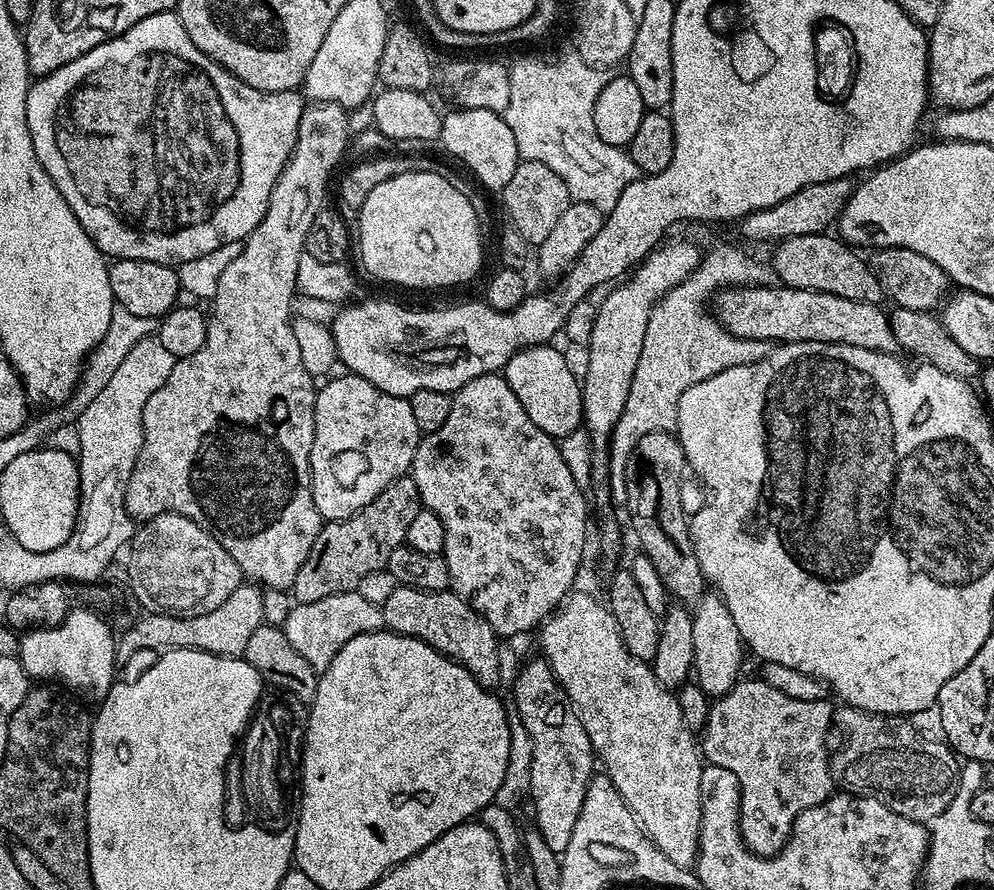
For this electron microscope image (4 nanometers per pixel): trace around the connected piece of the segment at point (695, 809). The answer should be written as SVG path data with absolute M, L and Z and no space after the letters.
M573 591L563 605L557 608L540 625L538 635L540 635L540 648L544 651L541 652L543 659L547 660L549 666L554 670L556 680L559 681L560 687L563 688L569 704L576 709L576 717L582 722L599 763L600 760L604 763L603 771L612 780L612 785L618 790L618 794L622 794L628 809L640 821L640 827L652 839L652 844L658 846L658 850L662 850L662 854L666 854L666 858L670 858L670 862L674 862L674 866L691 869L695 865L697 854L700 853L700 819L702 818L702 810L700 809L702 752L698 747L697 737L688 729L686 722L682 718L682 710L680 709L677 693L669 690L662 682L658 682L658 678L652 673L651 667L645 661L634 658L634 654L630 654L630 650L626 650L624 639L620 637L620 627L614 618L611 607L603 599L601 599L602 601L595 600L590 593L580 591Z

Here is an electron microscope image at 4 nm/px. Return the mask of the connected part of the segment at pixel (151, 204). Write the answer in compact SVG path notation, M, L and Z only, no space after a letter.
M175 11L159 12L150 18L142 18L142 22L130 26L130 30L121 36L114 36L105 44L82 54L82 58L66 62L66 66L54 70L49 76L39 77L28 90L26 122L30 126L30 138L34 142L34 154L38 162L42 162L46 174L50 174L54 186L58 186L74 210L78 222L88 231L88 236L99 246L105 257L176 266L183 261L210 254L227 243L247 240L258 222L262 222L270 194L296 145L298 126L306 107L306 100L300 94L296 90L259 92L246 86L246 82L239 80L233 72L227 72L221 64L194 46L190 34L186 34L186 26L182 26Z

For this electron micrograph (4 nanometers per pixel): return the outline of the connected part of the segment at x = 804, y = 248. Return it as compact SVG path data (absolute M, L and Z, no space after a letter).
M802 234L775 245L772 268L781 285L786 288L834 294L854 302L879 305L885 299L882 283L872 271L871 263L859 251L853 250L843 240L832 234Z

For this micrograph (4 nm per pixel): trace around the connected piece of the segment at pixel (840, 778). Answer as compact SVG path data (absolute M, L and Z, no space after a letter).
M847 706L837 707L832 713L832 723L835 731L840 731L840 741L836 744L836 752L834 748L830 756L832 774L837 785L845 784L845 786L848 787L845 789L851 790L856 794L871 794L883 800L884 805L890 810L894 810L898 814L902 814L911 820L919 820L921 822L931 822L935 820L937 816L944 813L946 806L950 806L950 802L959 788L961 761L958 759L957 753L953 752L947 743L941 742L939 739L930 736L924 736L907 719L898 716L881 716L874 712L864 712L860 708L850 708Z

